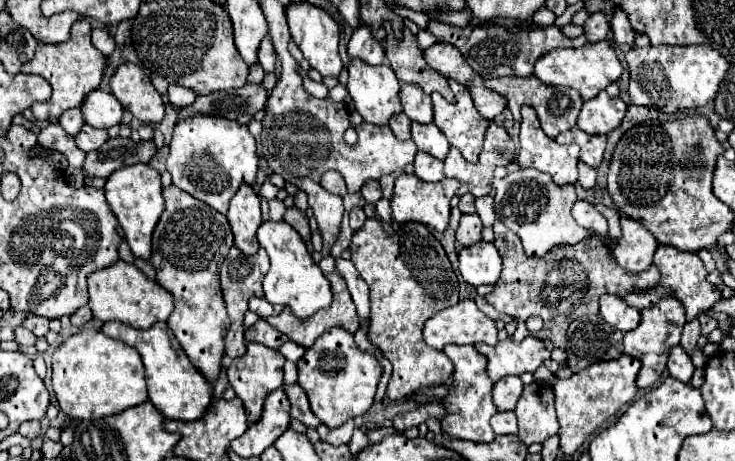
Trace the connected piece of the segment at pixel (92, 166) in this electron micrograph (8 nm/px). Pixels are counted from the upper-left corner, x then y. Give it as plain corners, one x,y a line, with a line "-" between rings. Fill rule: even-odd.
108,139
102,149
96,153
88,153
84,161
84,171
94,177
110,177
120,167
136,165
136,163
150,163
156,155
156,147
150,141
134,143
132,139

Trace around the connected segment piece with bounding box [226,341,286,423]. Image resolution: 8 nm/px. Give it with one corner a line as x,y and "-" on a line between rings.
246,343
246,355
244,357
238,357
234,359
228,367
226,367
226,375
228,375
228,381
232,385
232,389
236,391
236,397
244,403
244,409
246,409
246,415
248,415
248,421
250,423
256,423
262,415
262,405
264,405
264,399
270,391
282,387
284,383
284,355
276,349
268,349
260,343

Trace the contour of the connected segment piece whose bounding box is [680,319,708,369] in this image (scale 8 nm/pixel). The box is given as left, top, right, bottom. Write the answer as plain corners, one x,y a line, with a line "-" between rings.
696,319
696,321
690,321
690,323
684,325
680,345
682,345
682,349
690,355
692,363
694,363
698,369
702,369
702,367
706,365
708,357
706,357
706,355
702,353
702,349
698,347
698,337
700,337
700,321

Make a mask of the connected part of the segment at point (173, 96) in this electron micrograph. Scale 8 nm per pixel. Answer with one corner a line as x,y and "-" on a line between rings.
170,85
168,87
168,97
170,97
170,103
176,105
176,107
184,107
184,105
188,105
196,99
196,95
190,89
184,89
180,85

